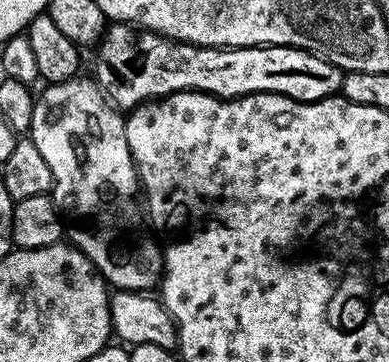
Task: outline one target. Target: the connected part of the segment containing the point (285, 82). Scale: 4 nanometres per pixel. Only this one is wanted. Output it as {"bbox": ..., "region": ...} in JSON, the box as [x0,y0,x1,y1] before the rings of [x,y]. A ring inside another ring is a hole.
{"bbox":[92,24,344,112],"region":[[[129,24],[107,25],[100,41],[97,43],[98,55],[94,58],[94,71],[92,77],[101,88],[103,94],[119,111],[129,112],[136,106],[141,106],[144,102],[149,102],[155,98],[165,98],[168,94],[175,94],[181,90],[195,90],[201,94],[214,94],[218,98],[242,98],[245,94],[283,94],[289,98],[294,98],[297,102],[319,102],[321,98],[329,98],[337,95],[342,89],[344,71],[336,64],[332,64],[320,54],[311,54],[308,50],[298,50],[294,46],[236,46],[227,48],[225,46],[193,46],[187,42],[174,42],[162,34],[151,34],[143,32]]]}

